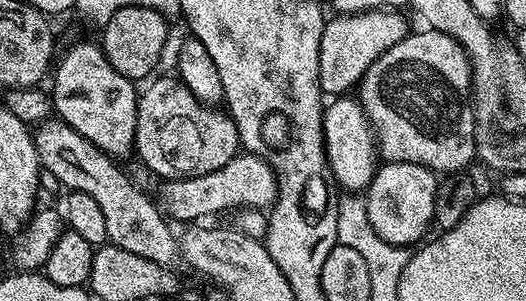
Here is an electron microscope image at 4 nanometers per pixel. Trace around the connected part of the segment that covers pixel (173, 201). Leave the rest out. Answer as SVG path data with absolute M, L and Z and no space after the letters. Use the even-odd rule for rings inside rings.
M247 152L237 153L235 158L231 158L222 168L214 172L206 172L202 176L193 178L174 178L163 183L164 202L162 210L173 223L184 222L192 224L197 220L208 220L211 214L220 214L223 210L232 210L235 206L249 206L252 210L260 210L271 207L276 200L276 174L270 168L266 160Z

